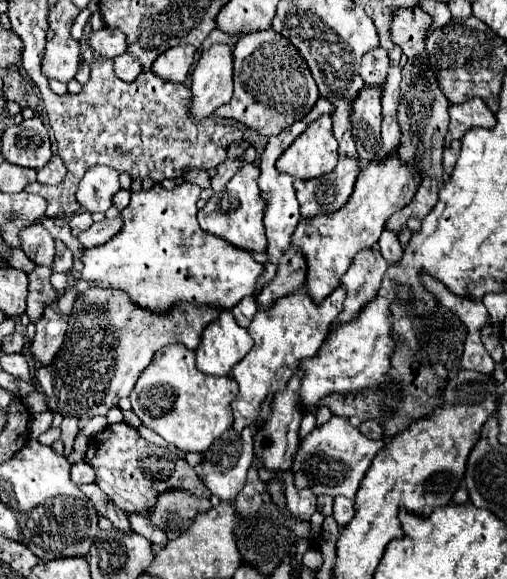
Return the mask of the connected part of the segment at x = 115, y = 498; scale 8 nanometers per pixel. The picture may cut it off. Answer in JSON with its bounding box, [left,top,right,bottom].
[84,422,212,514]

